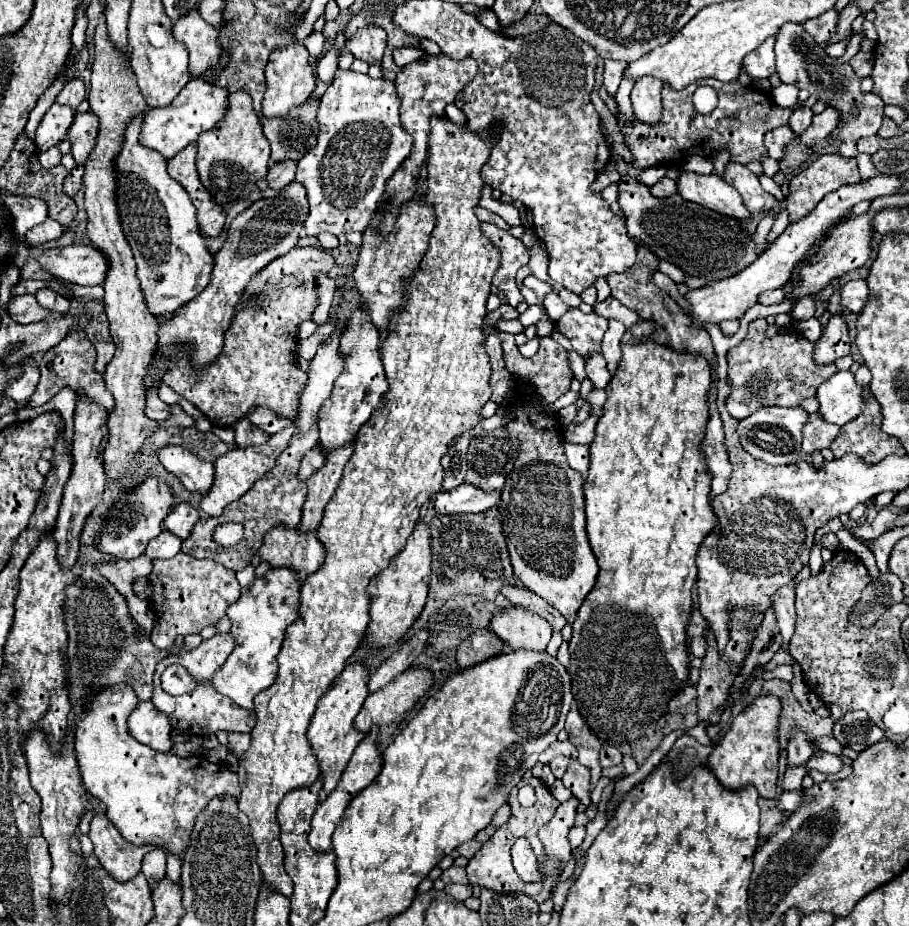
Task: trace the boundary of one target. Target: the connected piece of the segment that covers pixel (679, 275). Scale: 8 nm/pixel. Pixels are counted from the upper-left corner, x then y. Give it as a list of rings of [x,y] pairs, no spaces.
[[[660,258],[657,261],[659,270],[668,275],[676,284],[684,284],[686,282],[688,276],[680,268]]]

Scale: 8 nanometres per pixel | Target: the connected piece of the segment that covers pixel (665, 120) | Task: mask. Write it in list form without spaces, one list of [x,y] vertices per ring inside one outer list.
[[[710,78],[706,84],[712,86],[718,92],[718,106],[710,114],[698,114],[692,104],[692,94],[702,82],[696,82],[688,88],[684,88],[680,94],[674,90],[668,90],[664,86],[662,90],[662,120],[660,126],[644,126],[636,122],[636,126],[630,126],[626,116],[620,116],[622,120],[622,134],[626,136],[626,144],[630,146],[634,154],[634,166],[648,168],[658,164],[680,164],[692,154],[700,156],[712,156],[716,150],[730,150],[730,160],[740,162],[748,166],[754,174],[762,174],[760,158],[766,154],[764,148],[764,132],[788,124],[788,118],[792,114],[792,108],[780,108],[772,100],[772,96],[764,90],[758,90],[754,86],[740,86],[738,82],[716,82]]]

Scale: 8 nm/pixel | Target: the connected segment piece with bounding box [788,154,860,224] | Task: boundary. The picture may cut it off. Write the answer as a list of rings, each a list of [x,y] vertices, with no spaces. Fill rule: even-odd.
[[[824,154],[820,158],[816,158],[808,168],[800,170],[798,174],[792,176],[790,180],[790,194],[788,194],[788,214],[790,214],[790,224],[802,220],[804,216],[808,216],[814,206],[828,194],[838,190],[840,186],[848,186],[848,184],[858,184],[860,182],[860,172],[858,172],[858,162],[856,158],[844,158],[840,154]]]

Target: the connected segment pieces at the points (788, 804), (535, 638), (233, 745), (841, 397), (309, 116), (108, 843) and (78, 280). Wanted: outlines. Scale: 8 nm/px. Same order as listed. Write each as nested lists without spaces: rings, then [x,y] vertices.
[[[800,788],[800,790],[786,790],[786,792],[782,794],[782,798],[780,798],[778,808],[784,810],[784,812],[794,812],[796,808],[802,806],[802,800],[804,800],[802,788]]]
[[[510,606],[492,616],[490,628],[510,648],[544,650],[552,636],[552,626],[524,606]]]
[[[230,732],[230,734],[228,734],[228,746],[230,746],[230,750],[234,752],[234,756],[240,758],[240,756],[248,750],[248,746],[250,746],[250,734]]]
[[[850,370],[838,372],[836,376],[828,378],[816,392],[816,398],[820,402],[818,412],[828,422],[842,426],[864,410],[864,390],[868,390],[868,386],[858,384],[856,376]]]
[[[312,96],[298,112],[292,112],[286,120],[266,120],[260,118],[264,136],[272,146],[272,162],[280,160],[300,160],[304,150],[316,142],[318,122],[316,122],[318,100]]]
[[[102,810],[94,814],[88,836],[94,844],[96,858],[110,874],[110,878],[114,878],[116,882],[128,882],[140,872],[142,858],[148,850],[124,842],[120,832],[112,826],[112,822],[108,822]]]
[[[86,244],[48,250],[38,258],[38,262],[42,264],[44,270],[52,272],[56,278],[82,286],[102,284],[110,270],[106,254]]]

